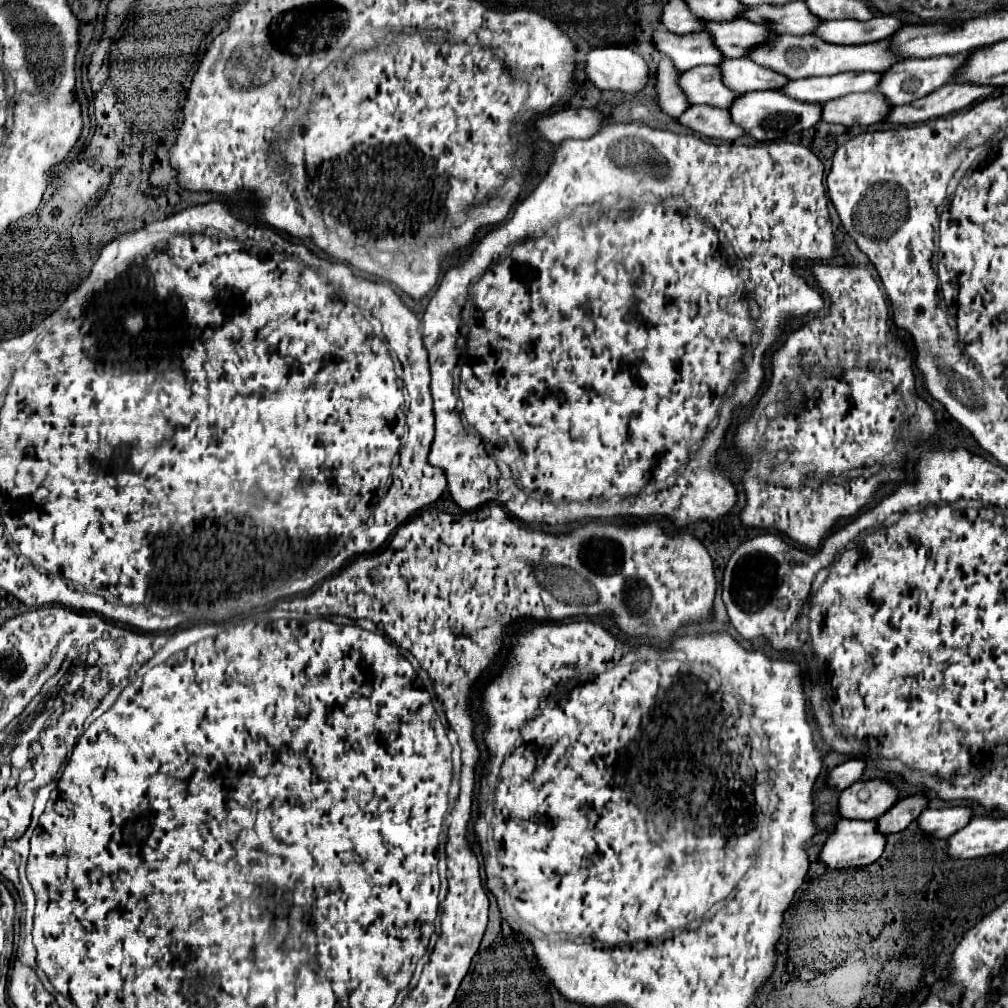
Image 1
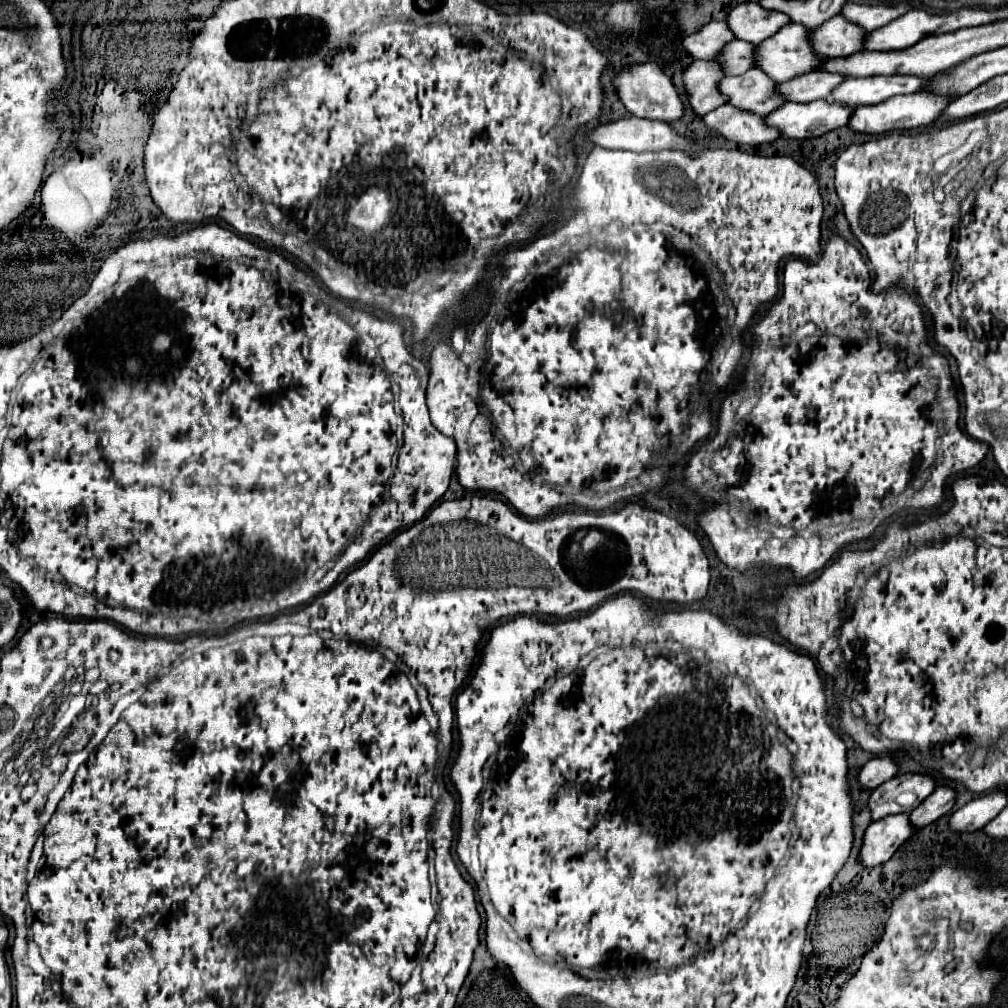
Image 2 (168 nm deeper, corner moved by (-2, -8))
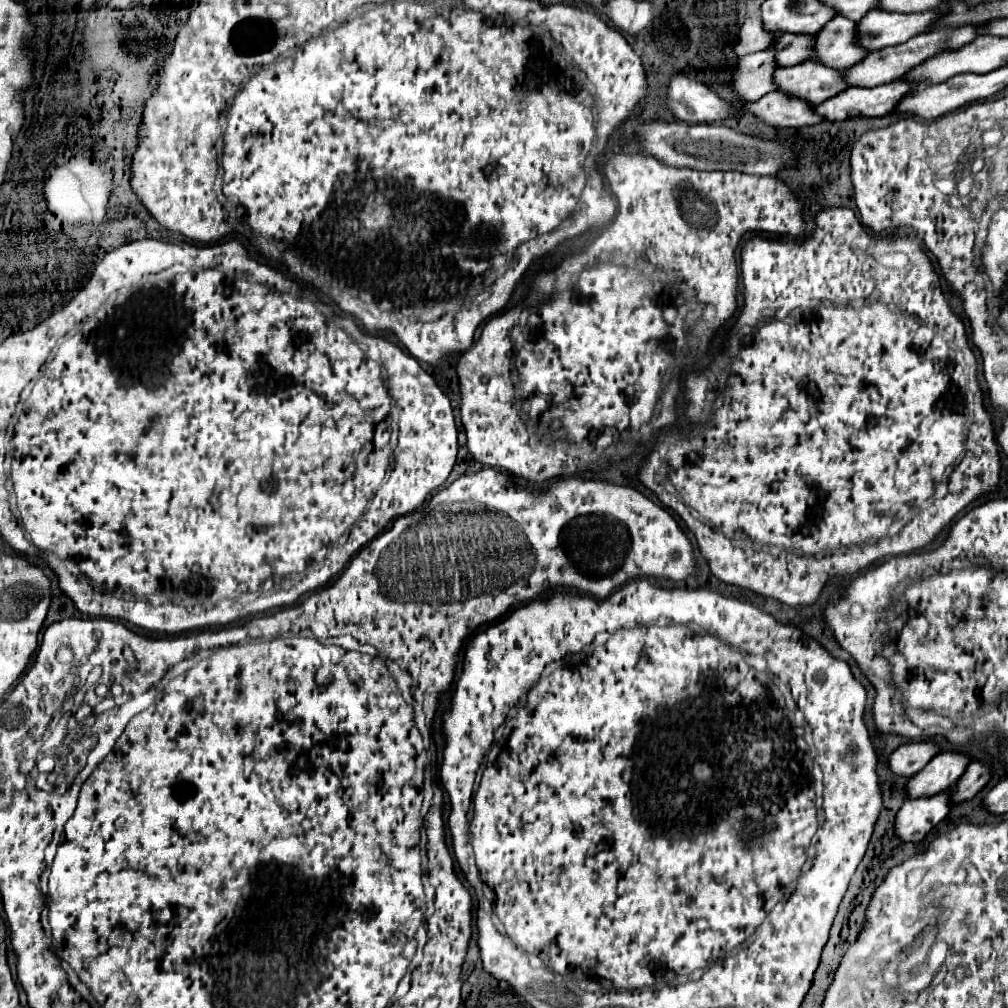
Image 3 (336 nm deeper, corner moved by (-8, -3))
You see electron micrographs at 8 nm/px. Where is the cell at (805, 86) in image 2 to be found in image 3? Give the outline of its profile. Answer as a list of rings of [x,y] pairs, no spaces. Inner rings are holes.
[[[966,25],[966,27],[958,27],[958,29],[940,29],[940,31],[930,31],[930,33],[920,33],[920,37],[912,37],[912,41],[900,43],[900,45],[892,45],[892,47],[884,47],[878,51],[868,53],[868,57],[864,57],[864,61],[860,61],[860,65],[852,65],[852,69],[844,71],[844,83],[848,87],[876,87],[882,83],[892,83],[898,77],[902,77],[906,71],[910,71],[912,67],[920,65],[926,57],[936,55],[938,51],[944,49],[960,49],[962,45],[974,41],[978,27]]]

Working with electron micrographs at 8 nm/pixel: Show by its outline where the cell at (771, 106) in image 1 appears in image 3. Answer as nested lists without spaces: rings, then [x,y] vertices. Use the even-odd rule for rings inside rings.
[[[892,81],[888,85],[876,85],[870,89],[848,87],[844,93],[814,105],[814,109],[826,121],[844,121],[850,117],[882,117],[892,113],[900,97],[904,97],[910,89],[912,87],[906,81]]]

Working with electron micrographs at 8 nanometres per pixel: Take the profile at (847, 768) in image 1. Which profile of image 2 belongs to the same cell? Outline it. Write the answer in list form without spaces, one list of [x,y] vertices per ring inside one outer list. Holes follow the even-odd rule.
[[[872,758],[858,774],[858,780],[864,788],[874,790],[880,784],[884,784],[886,780],[894,778],[898,774],[898,760],[894,758]]]

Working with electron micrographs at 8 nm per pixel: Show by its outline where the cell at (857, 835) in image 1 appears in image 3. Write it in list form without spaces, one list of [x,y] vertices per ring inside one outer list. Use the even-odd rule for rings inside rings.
[[[946,791],[932,797],[906,801],[896,813],[894,835],[904,843],[918,843],[936,823],[948,815],[948,811],[950,799]]]

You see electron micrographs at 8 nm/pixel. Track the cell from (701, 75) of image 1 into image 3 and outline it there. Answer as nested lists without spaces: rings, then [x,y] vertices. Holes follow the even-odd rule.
[[[804,61],[794,67],[776,69],[776,89],[790,97],[800,97],[800,101],[818,105],[844,91],[846,85],[842,81],[842,71],[828,69],[816,61]]]

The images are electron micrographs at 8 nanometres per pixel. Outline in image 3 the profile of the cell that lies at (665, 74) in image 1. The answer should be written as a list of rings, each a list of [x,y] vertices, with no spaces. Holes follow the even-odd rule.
[[[760,51],[748,57],[738,57],[732,69],[734,75],[728,81],[728,87],[742,101],[756,101],[764,93],[770,93],[776,89],[772,83],[774,69],[776,65],[774,65],[772,51]]]

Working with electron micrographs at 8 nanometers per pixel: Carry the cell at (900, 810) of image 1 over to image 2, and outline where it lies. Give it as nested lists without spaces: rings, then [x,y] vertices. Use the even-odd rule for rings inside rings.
[[[940,786],[934,790],[932,796],[928,796],[918,808],[910,812],[910,820],[916,828],[924,828],[932,820],[938,820],[944,814],[948,814],[954,804],[956,804],[956,790],[950,786]]]

